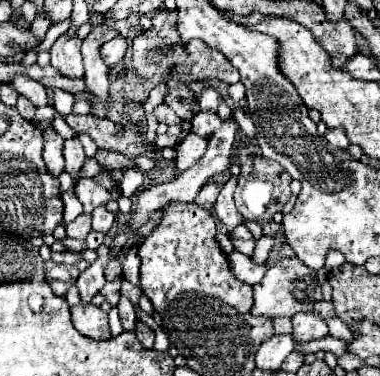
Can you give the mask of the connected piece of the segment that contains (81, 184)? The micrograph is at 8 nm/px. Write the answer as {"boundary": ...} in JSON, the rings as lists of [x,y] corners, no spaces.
{"boundary":[[[79,179],[75,183],[75,195],[77,199],[83,203],[83,213],[91,215],[91,211],[99,205],[103,205],[103,201],[107,201],[107,197],[119,197],[119,187],[115,187],[115,193],[107,193],[107,189],[103,189],[101,185],[97,185],[91,179]]]}

